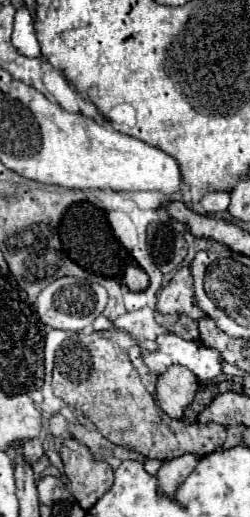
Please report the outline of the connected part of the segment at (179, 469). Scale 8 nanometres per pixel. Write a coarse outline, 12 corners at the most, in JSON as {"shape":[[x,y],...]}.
{"shape":[[193,454],[163,462],[159,494],[173,498],[199,458]]}

